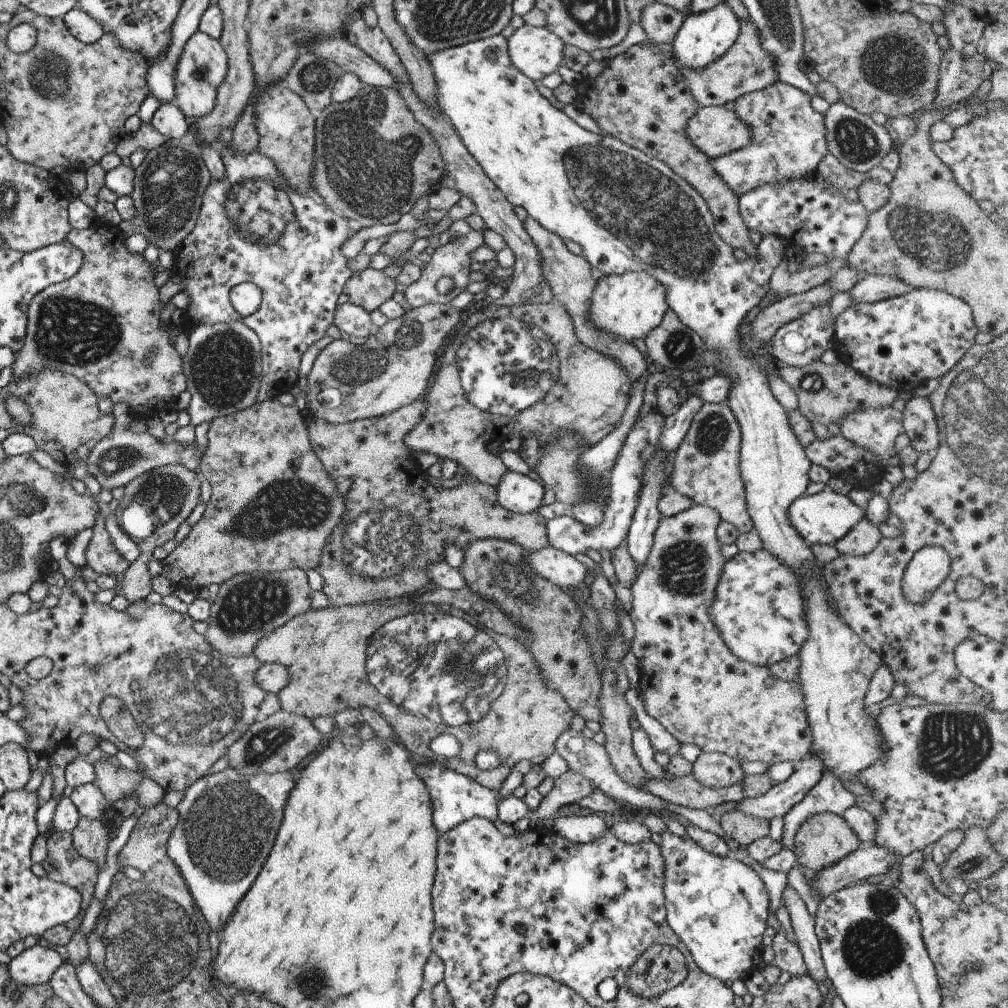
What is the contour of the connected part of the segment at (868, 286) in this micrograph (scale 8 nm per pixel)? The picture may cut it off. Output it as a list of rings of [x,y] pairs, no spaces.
[[[871,274],[864,276],[861,280],[847,291],[851,304],[874,303],[891,297],[907,294],[913,287],[905,284],[903,280],[897,280],[887,274]]]

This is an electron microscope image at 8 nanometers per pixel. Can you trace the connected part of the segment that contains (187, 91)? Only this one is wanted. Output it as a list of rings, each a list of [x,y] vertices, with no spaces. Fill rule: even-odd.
[[[197,30],[185,44],[174,73],[173,104],[183,114],[187,124],[192,124],[214,108],[217,88],[223,83],[228,70],[228,59],[217,39]]]

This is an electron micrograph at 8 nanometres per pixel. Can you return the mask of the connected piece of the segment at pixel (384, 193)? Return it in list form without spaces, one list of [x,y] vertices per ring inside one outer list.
[[[363,84],[357,95],[349,101],[332,101],[314,117],[312,196],[331,212],[345,217],[357,227],[397,222],[403,214],[410,212],[419,196],[433,190],[444,172],[438,147],[431,134],[415,121],[396,89]]]

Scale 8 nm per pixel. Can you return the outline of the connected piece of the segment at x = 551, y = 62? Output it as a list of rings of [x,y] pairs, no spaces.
[[[523,25],[506,40],[510,64],[533,83],[557,71],[565,44],[544,27]]]

